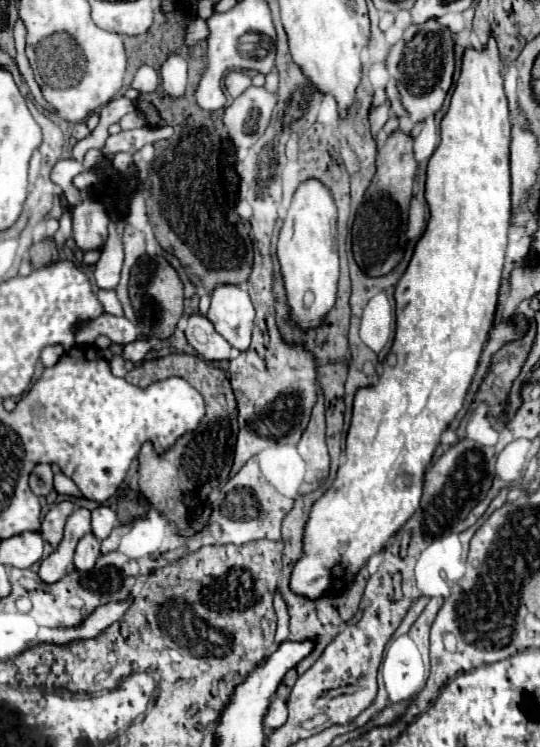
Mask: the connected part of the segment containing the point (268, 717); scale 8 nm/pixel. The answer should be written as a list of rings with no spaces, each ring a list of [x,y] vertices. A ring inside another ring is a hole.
[[[273,697],[271,703],[269,703],[269,709],[265,713],[265,719],[263,719],[263,725],[265,727],[271,727],[271,729],[277,729],[285,723],[287,719],[287,705],[281,697]]]

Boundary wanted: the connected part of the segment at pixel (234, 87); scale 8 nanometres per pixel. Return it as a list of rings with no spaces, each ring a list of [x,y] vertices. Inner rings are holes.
[[[229,71],[225,75],[225,89],[231,97],[239,97],[251,85],[251,77],[243,71]]]

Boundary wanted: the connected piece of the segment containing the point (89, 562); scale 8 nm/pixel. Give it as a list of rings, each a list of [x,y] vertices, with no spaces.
[[[87,533],[81,537],[79,545],[77,545],[77,551],[75,551],[75,559],[73,559],[73,565],[81,571],[91,571],[97,557],[101,555],[99,551],[99,545],[101,541],[93,535],[93,533]]]

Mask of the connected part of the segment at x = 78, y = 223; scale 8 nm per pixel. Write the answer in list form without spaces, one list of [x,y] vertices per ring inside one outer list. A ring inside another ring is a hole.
[[[85,199],[73,207],[73,239],[79,249],[101,249],[107,239],[109,215],[99,201]]]

